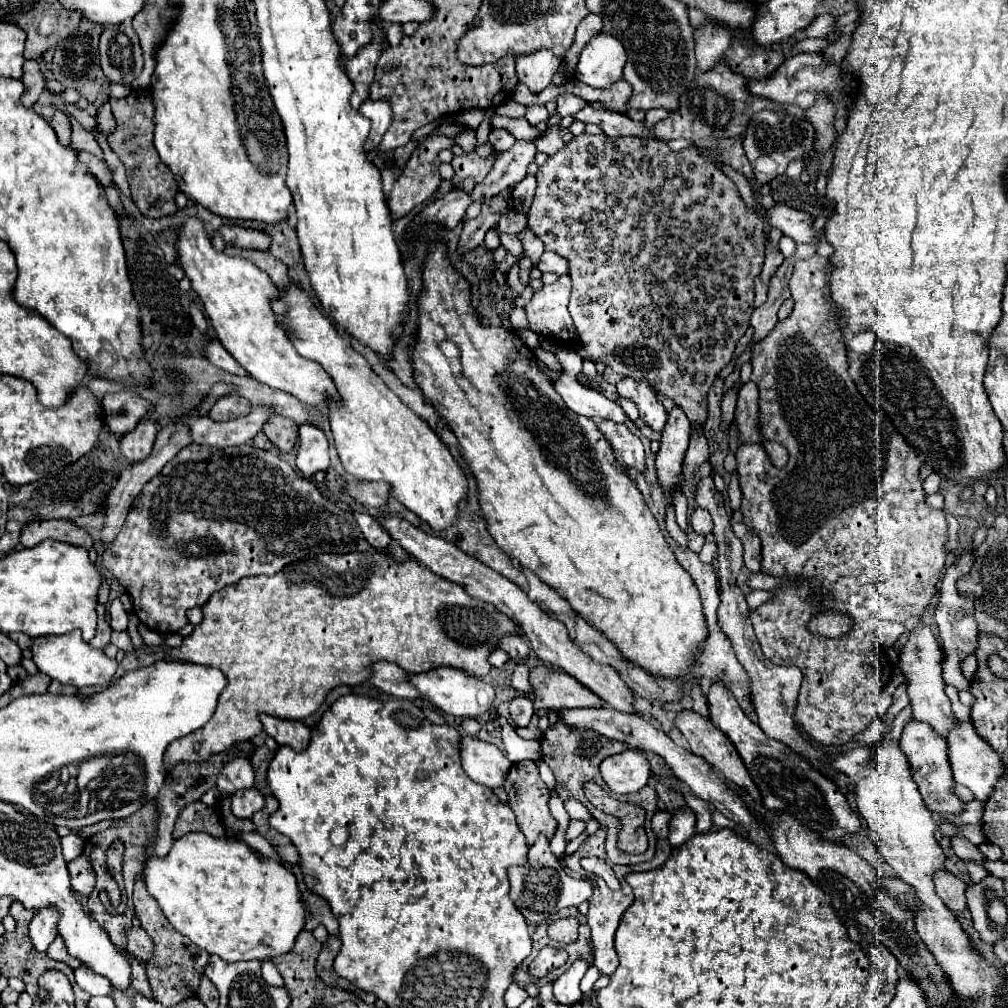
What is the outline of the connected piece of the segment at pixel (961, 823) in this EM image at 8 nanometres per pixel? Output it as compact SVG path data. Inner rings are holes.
M977 799L969 801L963 809L963 813L959 815L947 815L943 817L947 823L955 825L955 827L965 827L965 825L980 824L983 819L983 803L979 803Z

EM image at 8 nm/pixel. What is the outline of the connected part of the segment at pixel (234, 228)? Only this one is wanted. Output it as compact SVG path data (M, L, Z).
M223 225L219 231L223 233L225 243L233 245L233 247L267 251L271 245L271 237L263 231L257 231L257 229L245 229L241 225Z

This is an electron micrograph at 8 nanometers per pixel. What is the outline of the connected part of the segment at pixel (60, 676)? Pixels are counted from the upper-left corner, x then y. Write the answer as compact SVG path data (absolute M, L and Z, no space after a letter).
M67 633L67 635L45 635L45 637L37 637L33 639L33 661L37 665L39 671L47 673L51 679L57 679L61 683L69 683L69 685L75 685L75 687L87 687L87 685L109 685L109 681L115 677L115 671L117 671L117 661L115 659L109 659L105 657L105 653L101 649L93 649L89 647L83 639L81 639L81 633Z

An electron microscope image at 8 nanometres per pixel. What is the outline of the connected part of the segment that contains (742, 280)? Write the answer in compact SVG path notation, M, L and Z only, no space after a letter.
M581 133L561 151L547 157L535 177L537 191L527 221L529 229L533 229L533 233L543 241L547 251L553 251L569 261L569 277L573 281L569 313L577 329L577 339L581 341L581 345L577 345L577 353L587 361L607 365L621 377L647 381L653 391L665 395L685 411L695 433L703 433L703 425L707 421L707 393L719 371L731 361L735 345L745 335L753 313L753 281L761 273L765 251L763 219L743 203L735 183L697 153L695 145L683 151L671 151L665 141L657 141L655 137L605 137L603 133Z

